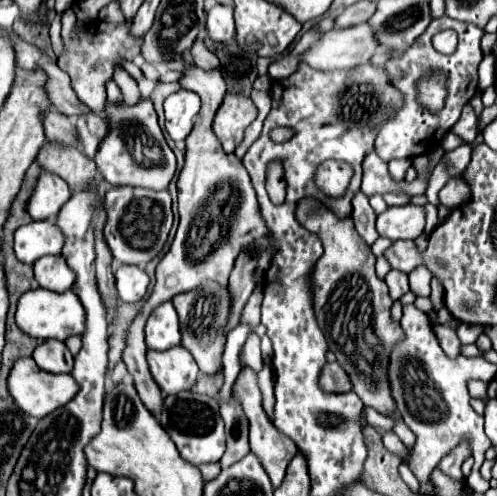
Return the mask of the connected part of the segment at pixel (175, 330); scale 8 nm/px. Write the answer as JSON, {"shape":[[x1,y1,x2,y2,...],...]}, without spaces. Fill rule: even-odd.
{"shape":[[170,301,158,305,146,323,146,345,148,349,166,351,180,345,180,327,178,315]]}

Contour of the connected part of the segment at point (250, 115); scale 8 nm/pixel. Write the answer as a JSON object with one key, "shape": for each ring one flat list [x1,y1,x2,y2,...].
{"shape":[[226,95,214,117,214,133,226,153,234,153,244,137,244,129,256,119,258,111,250,97]]}

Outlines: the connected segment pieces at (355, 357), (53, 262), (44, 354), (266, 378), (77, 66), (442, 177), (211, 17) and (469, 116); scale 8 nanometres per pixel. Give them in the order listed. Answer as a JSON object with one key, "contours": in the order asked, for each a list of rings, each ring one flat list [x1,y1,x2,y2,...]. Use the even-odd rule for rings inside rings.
{"contours":[[[302,199,296,217,324,243,324,253,316,261,316,271,312,271,312,301,328,349,350,377,352,391,362,399,364,407,372,407,382,415,392,415,396,411,396,401,392,401,388,385,388,355,392,347,404,339,404,331,390,317,394,301,388,295,386,283,374,273,376,257,370,245,356,235,352,217,338,219,314,199]],[[48,255,42,257,34,263,34,273,36,281,40,287,50,289,50,291,68,291,74,285,74,275,68,263,64,263,62,255]],[[46,339,38,343,32,357,38,363,38,367,48,373,70,373,74,367,72,353,62,341,56,339]],[[264,365,258,373,258,387,262,393,262,407,272,421,272,407,274,407,274,381,272,381,272,369,270,365]],[[66,9,62,15,62,41,64,53,58,57,58,67,66,71,72,79,72,89,78,99,88,105,94,113,100,113,106,107,106,83,112,79,114,69,122,67,124,61,140,55,142,39,132,39,128,27,132,21,124,21,122,25,106,23,106,21,90,21,82,31,76,31,76,15,72,9]],[[436,165,434,167,434,171,432,171,432,177,430,177,430,185,428,185,428,191,426,191,426,197,428,197,428,201,438,209,440,207,440,201,438,201,438,191,446,185,446,181,450,179,448,175,446,175,446,171,444,171,446,167,442,167,442,165]],[[216,3,208,11,206,31,208,31,212,41,226,43,226,41,234,39,234,17,232,17,232,13,234,13,232,5,220,5,220,3]],[[470,103,464,106,464,117,460,117,454,125,454,133,462,137,466,143,472,143,476,139,476,115,472,113]]]}

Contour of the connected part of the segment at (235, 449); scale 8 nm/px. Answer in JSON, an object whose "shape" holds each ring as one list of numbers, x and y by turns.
{"shape":[[234,395,228,401,220,401,220,415,226,425,226,453,220,459,220,465,226,469,250,453,248,419]]}

